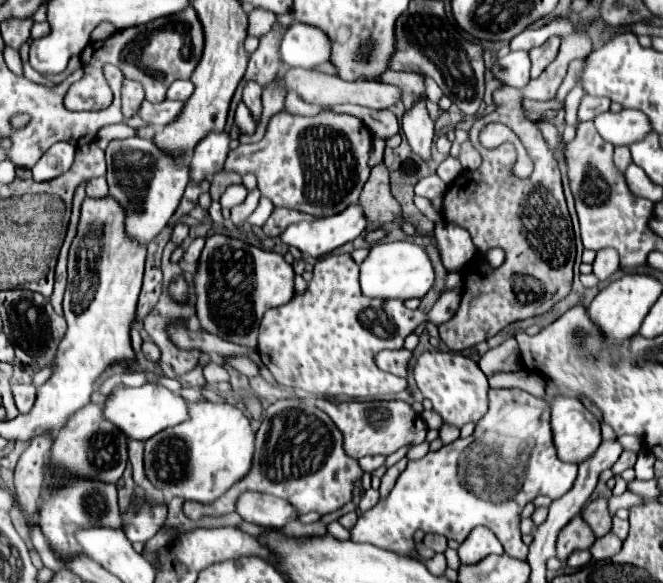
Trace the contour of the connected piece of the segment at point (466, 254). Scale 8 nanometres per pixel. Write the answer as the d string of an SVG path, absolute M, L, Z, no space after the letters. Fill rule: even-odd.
M440 220L434 232L436 232L442 264L448 272L460 272L476 256L476 248L470 240L470 234L464 228L456 228Z

